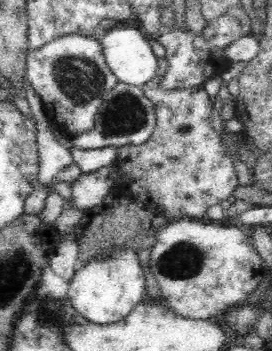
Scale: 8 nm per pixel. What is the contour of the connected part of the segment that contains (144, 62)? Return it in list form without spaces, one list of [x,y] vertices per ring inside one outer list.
[[[114,27],[100,41],[108,69],[117,77],[118,82],[141,87],[155,76],[159,58],[155,56],[151,43],[142,28]]]

